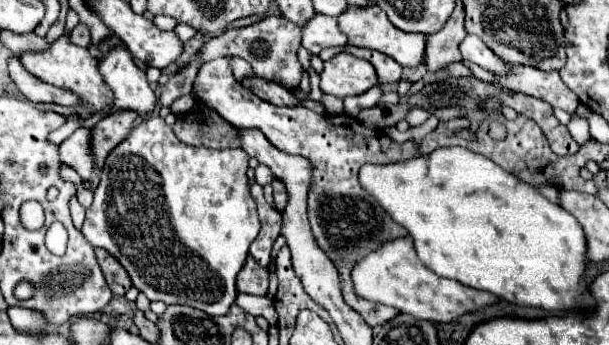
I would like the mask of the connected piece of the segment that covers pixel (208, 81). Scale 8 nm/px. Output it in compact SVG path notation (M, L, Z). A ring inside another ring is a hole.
M217 58L213 62L207 62L199 68L199 74L193 82L193 96L203 106L215 110L221 114L223 120L233 124L235 128L259 128L265 138L277 146L279 150L287 154L301 154L313 162L313 184L309 188L309 222L313 236L317 244L329 254L333 264L337 266L341 274L341 290L345 296L345 302L353 306L367 322L369 326L383 324L391 320L397 310L385 304L369 302L353 294L353 286L349 282L349 274L353 268L353 262L357 258L363 258L369 250L375 250L381 246L381 242L407 236L407 232L397 226L377 202L367 196L367 192L361 188L357 180L357 172L365 162L397 162L405 160L417 154L433 152L439 146L459 146L459 130L469 128L469 122L463 118L449 120L447 124L441 122L419 146L413 140L407 140L397 146L393 138L387 134L381 134L381 130L365 128L357 118L349 114L339 116L321 116L305 106L275 106L259 96L255 96L251 90L245 90L233 76L227 58Z

